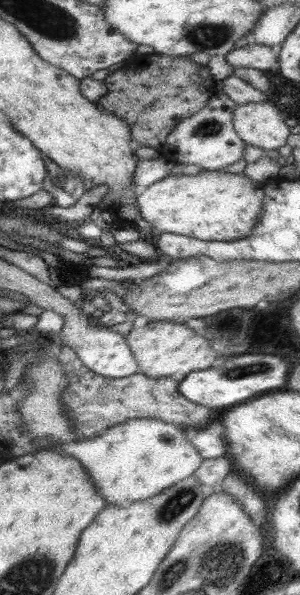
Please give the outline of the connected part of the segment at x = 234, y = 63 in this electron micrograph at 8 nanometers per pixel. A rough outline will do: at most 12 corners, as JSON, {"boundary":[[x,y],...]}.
{"boundary":[[245,45],[227,52],[232,67],[279,67],[277,47]]}

